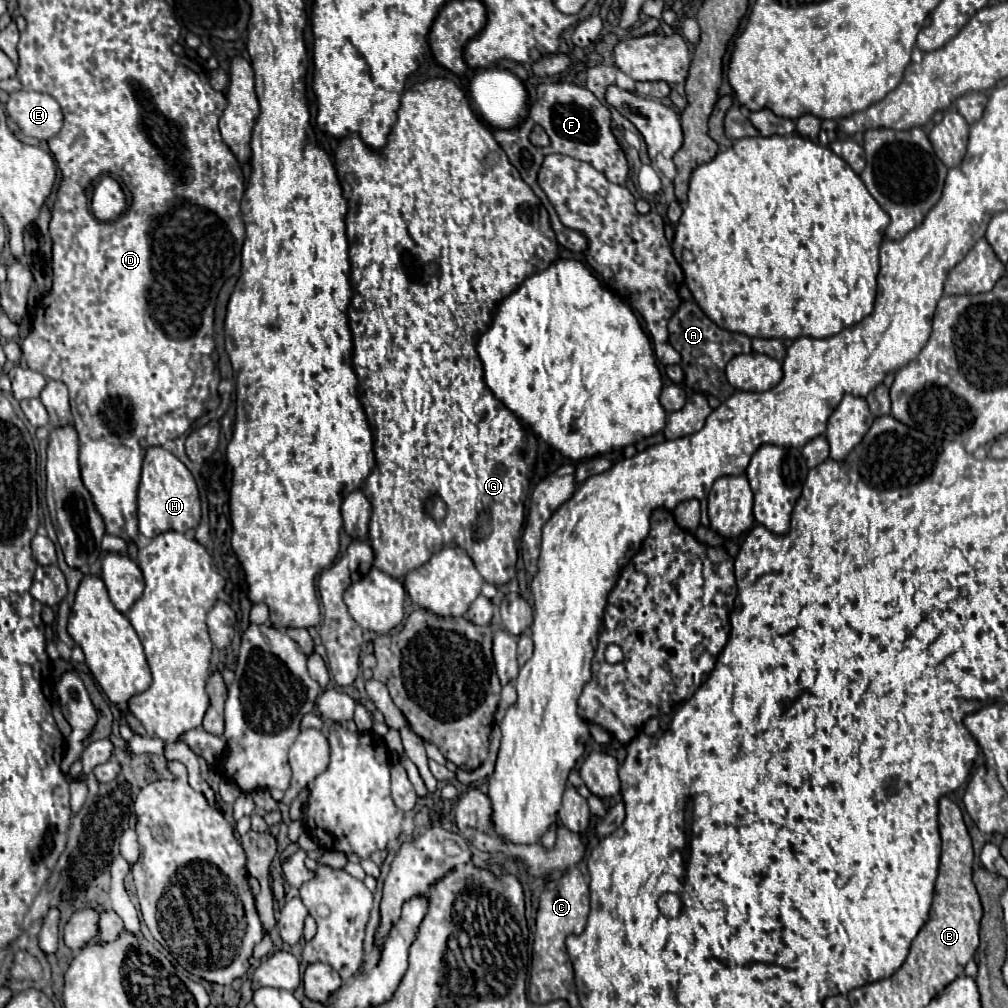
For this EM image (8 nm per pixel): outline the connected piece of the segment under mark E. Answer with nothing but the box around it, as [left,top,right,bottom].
[7,90,63,140]

